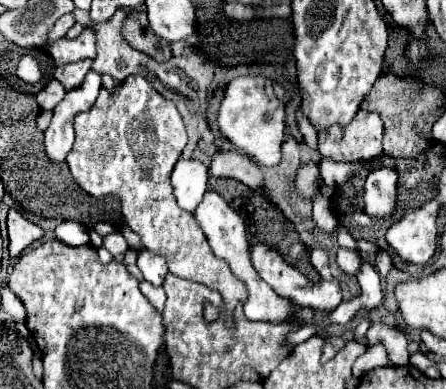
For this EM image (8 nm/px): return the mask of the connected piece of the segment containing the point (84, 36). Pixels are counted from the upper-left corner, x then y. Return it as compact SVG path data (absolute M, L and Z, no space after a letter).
M83 29L77 39L59 39L49 49L55 65L67 65L83 59L95 57L95 33L91 29Z

